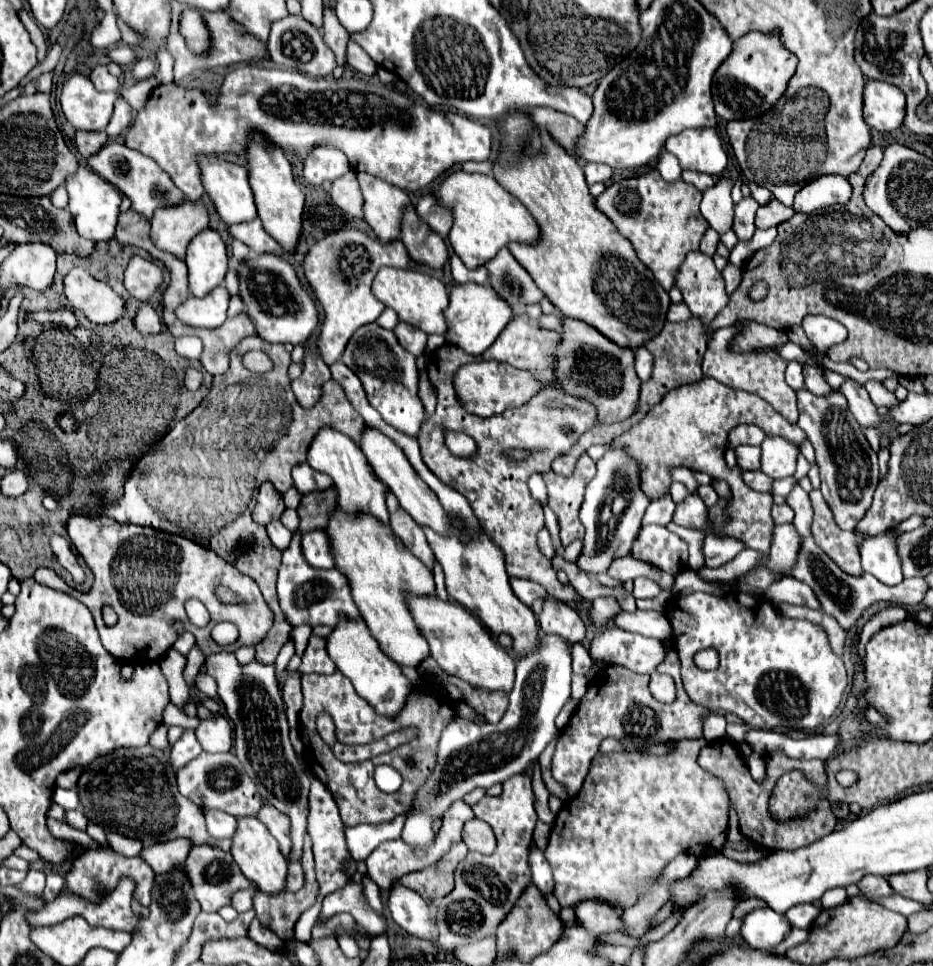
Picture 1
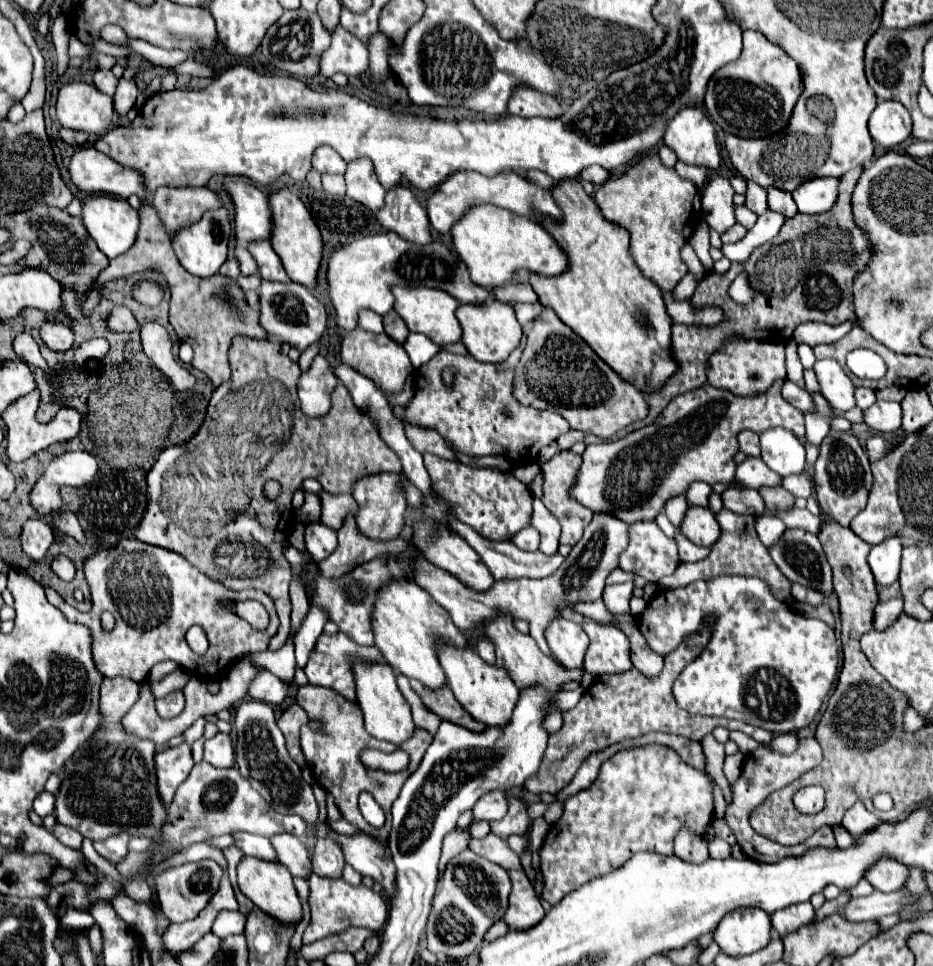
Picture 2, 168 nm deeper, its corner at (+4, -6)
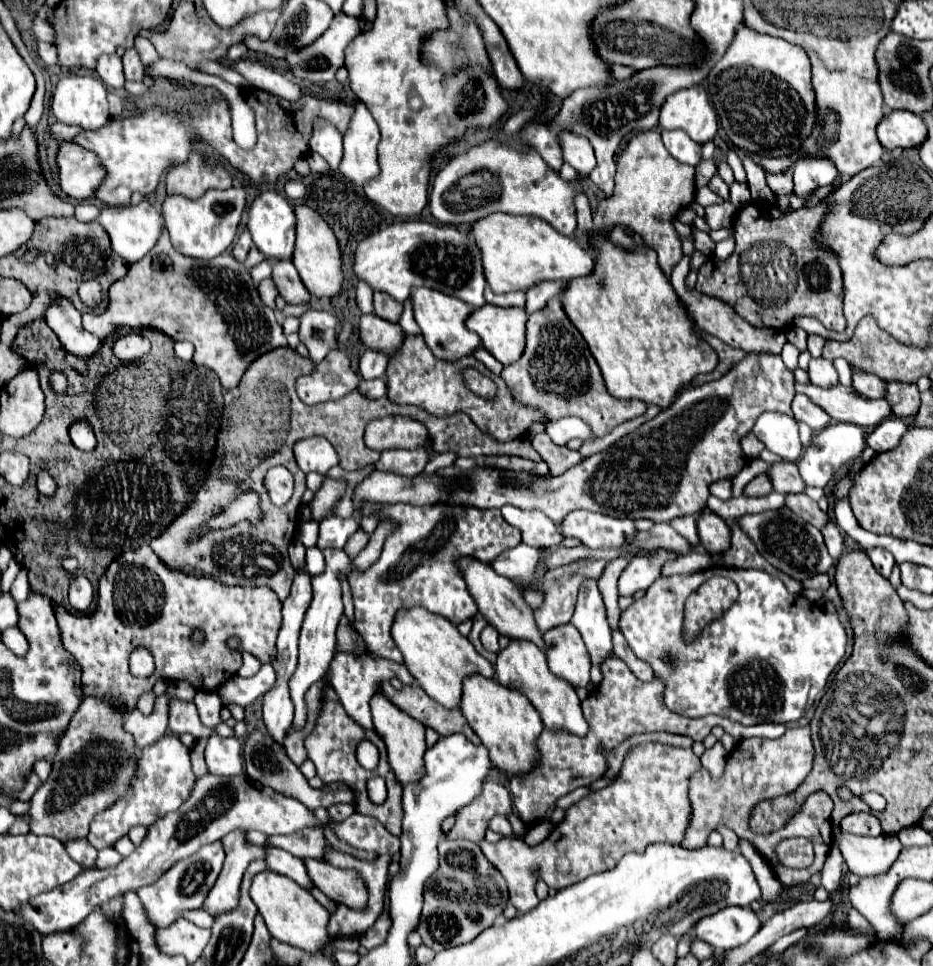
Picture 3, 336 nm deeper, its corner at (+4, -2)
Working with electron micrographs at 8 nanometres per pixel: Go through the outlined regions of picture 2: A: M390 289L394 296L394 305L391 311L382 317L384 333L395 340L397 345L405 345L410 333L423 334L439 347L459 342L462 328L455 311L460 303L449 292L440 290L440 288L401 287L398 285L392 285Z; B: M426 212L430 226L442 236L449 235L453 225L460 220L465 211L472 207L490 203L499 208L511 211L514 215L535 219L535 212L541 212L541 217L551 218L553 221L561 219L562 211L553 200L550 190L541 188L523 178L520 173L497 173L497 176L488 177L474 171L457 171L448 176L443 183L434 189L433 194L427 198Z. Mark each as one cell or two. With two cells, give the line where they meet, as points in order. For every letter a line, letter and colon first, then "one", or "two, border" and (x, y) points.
A: two, border (392, 308), (402, 320), (410, 332)
B: one

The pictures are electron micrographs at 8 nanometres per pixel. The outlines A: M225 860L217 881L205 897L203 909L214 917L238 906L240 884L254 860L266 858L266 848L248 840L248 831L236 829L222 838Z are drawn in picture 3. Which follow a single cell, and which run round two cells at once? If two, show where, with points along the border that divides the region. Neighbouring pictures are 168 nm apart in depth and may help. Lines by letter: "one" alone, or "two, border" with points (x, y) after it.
A: one

